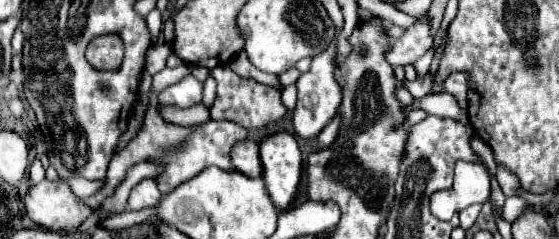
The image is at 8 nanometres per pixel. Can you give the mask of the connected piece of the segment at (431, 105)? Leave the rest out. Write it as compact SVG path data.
M444 93L444 95L426 95L426 97L420 97L420 99L414 99L410 105L406 105L409 110L413 109L424 109L426 113L434 113L434 115L440 115L440 117L452 117L452 119L458 119L458 121L462 121L462 123L466 123L468 127L470 127L470 123L468 123L468 117L466 117L466 111L462 111L460 107L458 107L458 103L456 103L456 99L454 97L450 97L448 93Z

